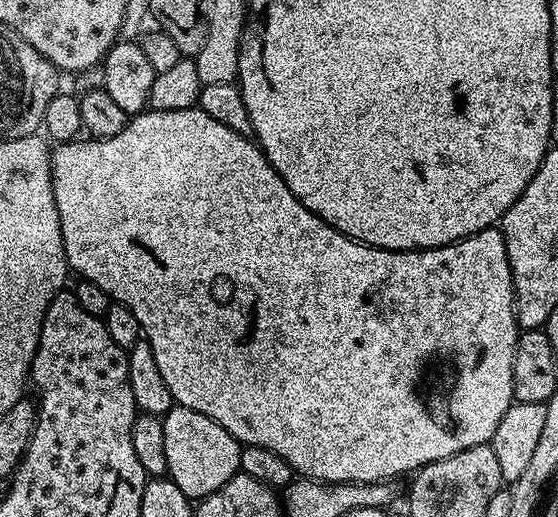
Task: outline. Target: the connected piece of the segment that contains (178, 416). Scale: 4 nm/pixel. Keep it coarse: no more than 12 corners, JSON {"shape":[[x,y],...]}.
{"shape":[[173,404],[162,420],[167,476],[189,499],[240,472],[242,446]]}

